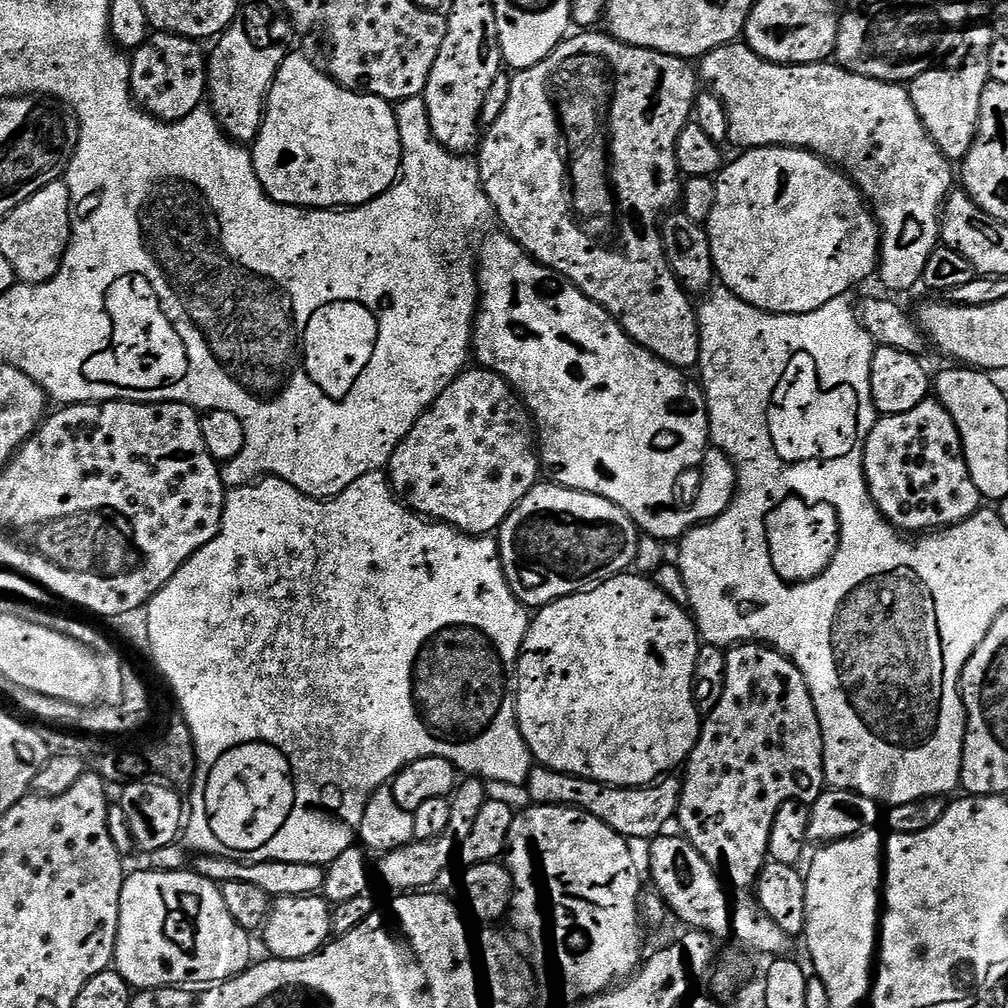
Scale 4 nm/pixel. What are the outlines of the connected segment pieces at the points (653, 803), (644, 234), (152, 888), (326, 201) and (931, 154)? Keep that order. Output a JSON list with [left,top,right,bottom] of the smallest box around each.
[[526,767,684,842],[478,30,700,370],[114,870,253,990],[250,52,398,210],[698,42,954,292]]

